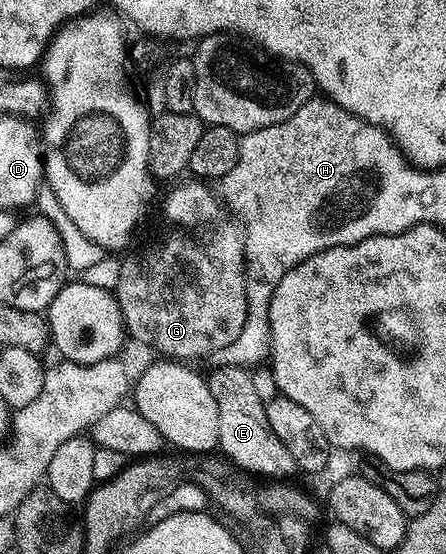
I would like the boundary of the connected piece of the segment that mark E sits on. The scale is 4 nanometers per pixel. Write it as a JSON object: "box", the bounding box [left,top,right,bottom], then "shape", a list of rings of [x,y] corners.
{"box":[206,366,297,478],"shape":[[[215,366],[211,376],[206,377],[209,390],[217,402],[219,415],[218,451],[247,474],[259,478],[291,478],[297,469],[293,454],[285,450],[285,442],[273,434],[269,418],[265,418],[265,400],[259,397],[259,388],[255,385],[252,373],[245,368]]]}

